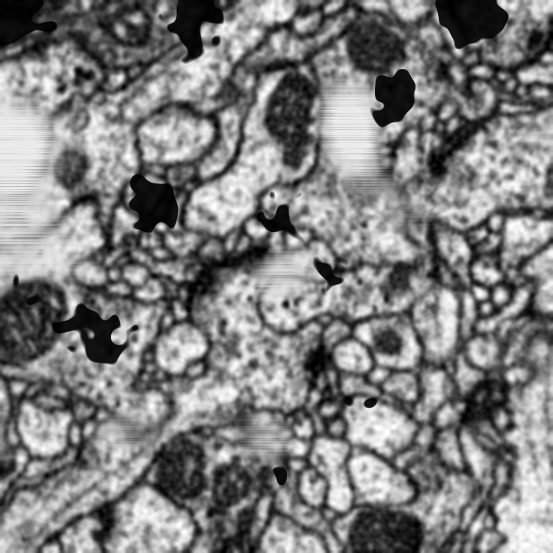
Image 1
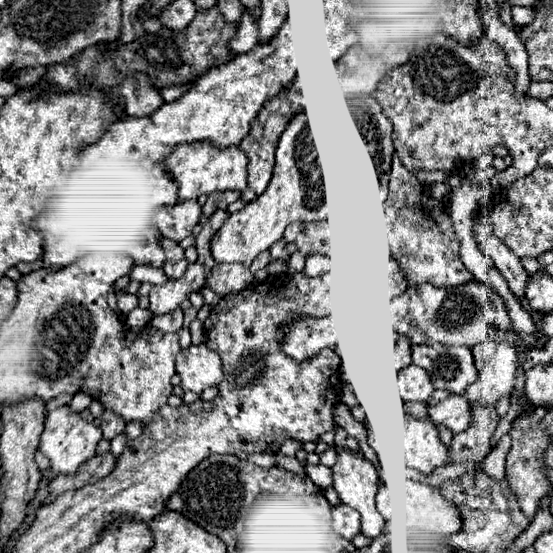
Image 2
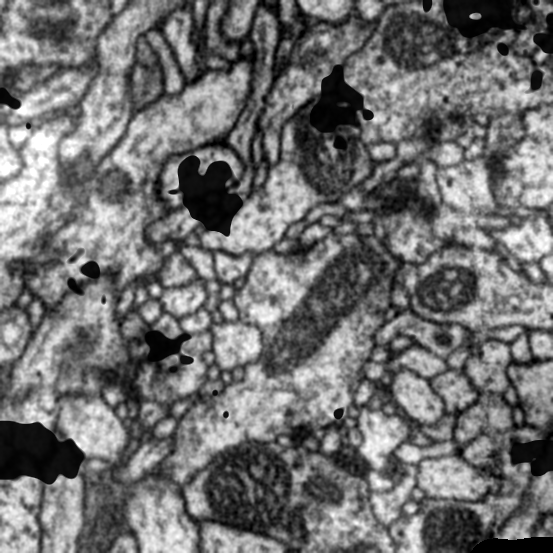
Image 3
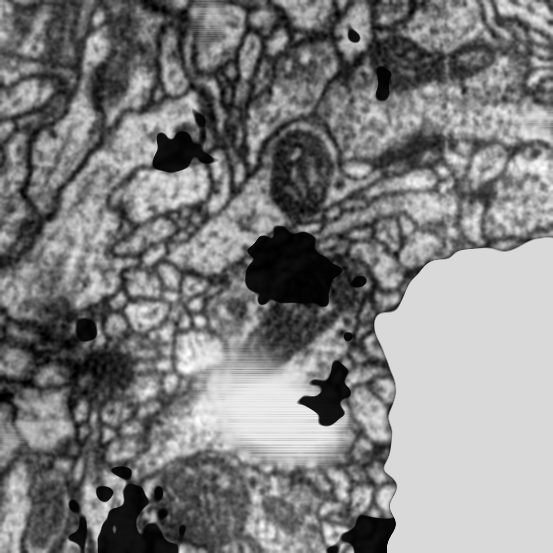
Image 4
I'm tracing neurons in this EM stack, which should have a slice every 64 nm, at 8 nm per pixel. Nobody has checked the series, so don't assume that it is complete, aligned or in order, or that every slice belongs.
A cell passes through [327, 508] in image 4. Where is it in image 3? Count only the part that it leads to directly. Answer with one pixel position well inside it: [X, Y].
[378, 483]

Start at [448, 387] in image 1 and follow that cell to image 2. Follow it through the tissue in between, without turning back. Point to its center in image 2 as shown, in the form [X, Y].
[474, 445]

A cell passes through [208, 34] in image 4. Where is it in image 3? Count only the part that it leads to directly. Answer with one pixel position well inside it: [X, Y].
[236, 26]

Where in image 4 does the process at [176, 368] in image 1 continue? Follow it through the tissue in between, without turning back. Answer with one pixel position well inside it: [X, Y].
[197, 353]

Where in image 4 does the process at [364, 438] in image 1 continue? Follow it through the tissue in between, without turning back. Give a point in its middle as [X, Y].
[376, 424]

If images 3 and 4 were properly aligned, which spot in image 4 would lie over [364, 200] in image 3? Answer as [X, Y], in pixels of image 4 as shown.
[338, 221]

